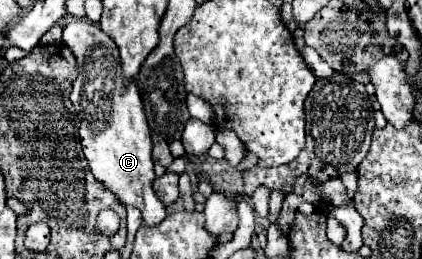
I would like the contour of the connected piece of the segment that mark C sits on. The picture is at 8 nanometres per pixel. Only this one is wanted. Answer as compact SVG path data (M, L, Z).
M73 18L63 30L63 44L69 46L77 58L79 76L73 82L71 102L81 120L79 138L91 172L99 178L99 182L109 186L113 194L117 194L121 204L139 208L143 224L153 226L161 222L167 216L167 208L151 188L155 174L151 168L153 158L149 124L139 98L137 82L125 82L121 74L121 60L115 42L99 28L99 24L85 18Z

